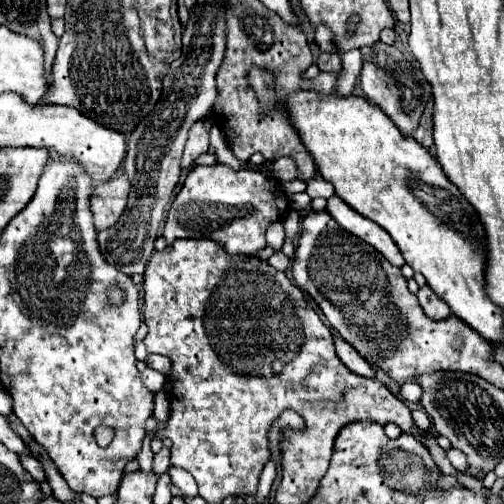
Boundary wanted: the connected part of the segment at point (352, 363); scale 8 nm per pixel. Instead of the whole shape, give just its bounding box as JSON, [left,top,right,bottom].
[335,339,375,379]

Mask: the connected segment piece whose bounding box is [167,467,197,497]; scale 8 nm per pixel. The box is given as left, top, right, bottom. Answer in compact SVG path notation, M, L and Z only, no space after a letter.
M169 467L169 477L171 477L171 483L175 487L179 487L185 495L189 497L195 497L197 495L197 487L195 487L195 479L191 479L191 475L187 471L183 471L181 467Z

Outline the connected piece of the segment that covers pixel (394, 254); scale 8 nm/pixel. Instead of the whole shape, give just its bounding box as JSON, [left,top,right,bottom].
[327,195,405,267]

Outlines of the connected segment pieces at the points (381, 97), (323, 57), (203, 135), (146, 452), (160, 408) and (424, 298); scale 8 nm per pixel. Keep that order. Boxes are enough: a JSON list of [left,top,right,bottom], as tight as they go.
[[359,43,431,135],[317,53,341,73],[181,121,209,169],[137,441,153,471],[153,391,171,423],[417,285,451,321]]

